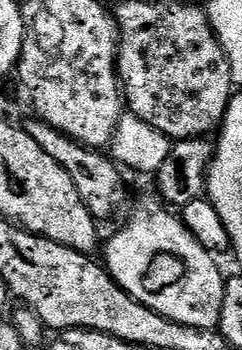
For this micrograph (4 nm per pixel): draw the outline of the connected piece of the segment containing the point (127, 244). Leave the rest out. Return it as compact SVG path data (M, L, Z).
M157 195L146 196L134 208L134 217L111 238L105 241L106 260L104 267L118 284L133 300L156 310L169 320L180 322L184 326L196 326L197 328L218 328L220 314L224 306L224 290L226 280L218 269L215 257L188 230L188 226L182 221L181 215L170 212L171 209Z

